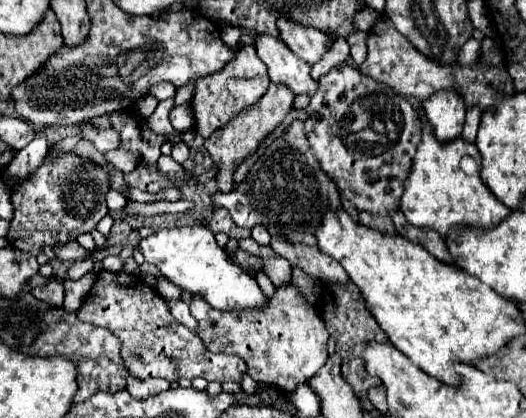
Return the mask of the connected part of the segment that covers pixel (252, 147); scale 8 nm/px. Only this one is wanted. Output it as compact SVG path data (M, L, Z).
M271 84L267 94L263 96L263 100L259 100L259 104L255 104L255 108L249 108L247 112L241 112L239 116L235 116L235 120L231 120L231 124L227 124L227 128L221 128L215 136L209 136L205 140L205 148L213 158L213 164L219 168L217 172L217 186L221 192L231 192L231 188L235 188L235 180L233 174L239 168L239 164L243 164L251 154L255 154L259 150L259 146L263 144L263 140L277 128L283 124L285 116L291 112L293 108L293 96L291 92L287 92L287 86L275 86Z

